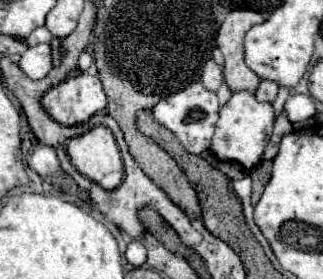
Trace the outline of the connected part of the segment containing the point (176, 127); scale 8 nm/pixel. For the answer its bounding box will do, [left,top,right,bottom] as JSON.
[153,81,219,155]

